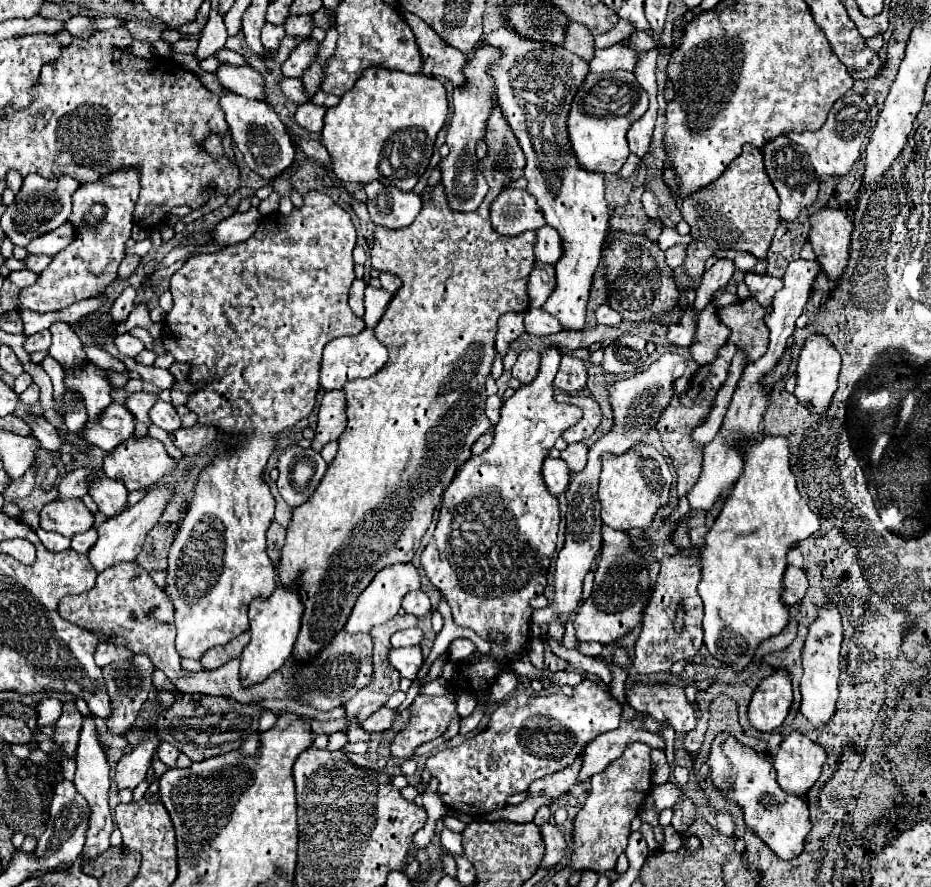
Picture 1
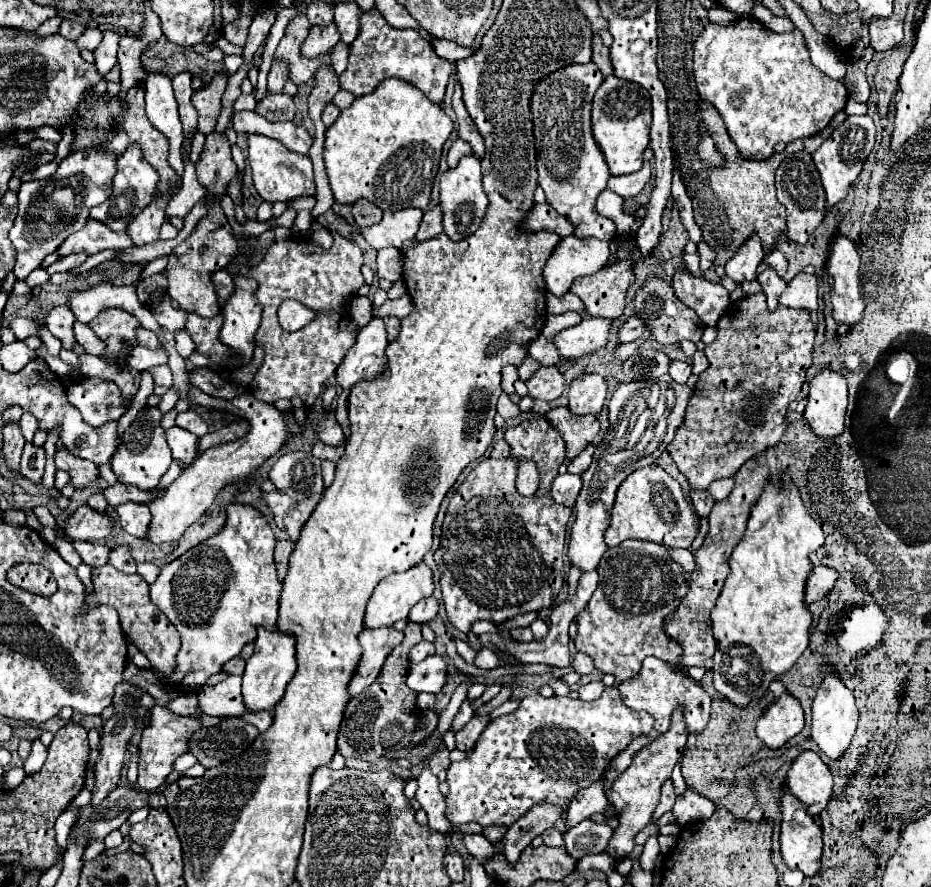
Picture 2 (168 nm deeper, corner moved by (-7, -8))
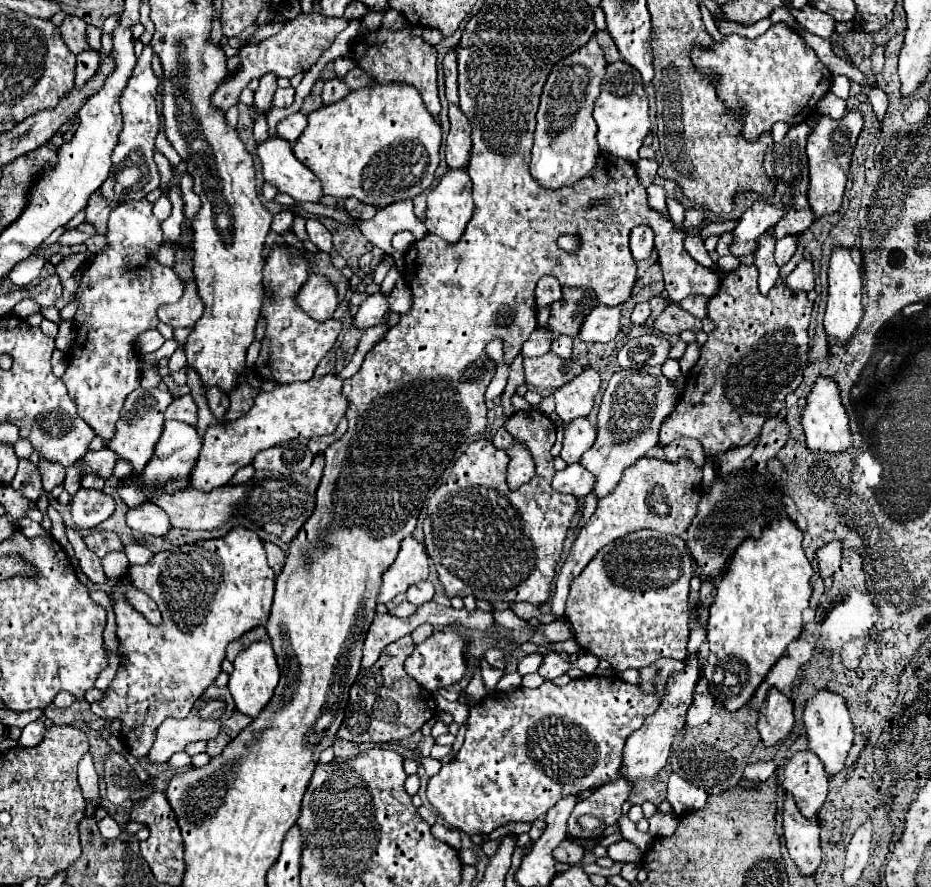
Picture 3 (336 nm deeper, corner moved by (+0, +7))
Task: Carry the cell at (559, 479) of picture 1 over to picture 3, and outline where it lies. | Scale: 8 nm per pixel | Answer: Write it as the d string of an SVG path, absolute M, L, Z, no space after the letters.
M579 463L567 465L563 471L557 471L553 479L553 487L559 493L571 493L575 497L587 497L595 487L595 475L583 469Z

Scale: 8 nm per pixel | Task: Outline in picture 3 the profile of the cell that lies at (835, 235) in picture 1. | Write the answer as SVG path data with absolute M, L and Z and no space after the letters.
M833 249L831 263L829 263L829 299L825 309L825 333L827 341L833 339L839 345L847 345L859 327L863 317L863 279L861 279L861 267L851 259L849 249Z

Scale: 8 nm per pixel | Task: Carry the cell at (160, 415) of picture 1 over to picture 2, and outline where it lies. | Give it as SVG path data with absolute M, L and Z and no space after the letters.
M172 426L172 428L166 430L166 440L168 440L168 446L172 450L172 458L182 460L184 466L194 462L198 436L194 436L192 432L182 430L180 426Z

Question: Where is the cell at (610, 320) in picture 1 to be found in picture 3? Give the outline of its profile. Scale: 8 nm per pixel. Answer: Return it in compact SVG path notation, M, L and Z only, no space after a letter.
M639 303L639 305L633 309L633 313L631 313L631 321L633 321L635 325L643 325L643 323L649 319L649 315L651 315L649 303Z

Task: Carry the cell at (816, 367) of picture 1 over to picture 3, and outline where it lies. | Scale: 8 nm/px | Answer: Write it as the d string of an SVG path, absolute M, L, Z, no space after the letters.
M819 377L815 387L807 397L807 407L803 409L803 431L807 437L809 451L825 451L825 453L843 453L851 447L851 431L849 431L849 417L839 397L837 383L833 379Z

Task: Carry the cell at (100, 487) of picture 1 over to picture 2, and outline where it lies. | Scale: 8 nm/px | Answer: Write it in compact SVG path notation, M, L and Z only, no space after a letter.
M124 502L120 506L114 506L114 512L120 516L120 526L136 536L144 538L148 524L150 524L150 510L146 504L136 504L136 502Z

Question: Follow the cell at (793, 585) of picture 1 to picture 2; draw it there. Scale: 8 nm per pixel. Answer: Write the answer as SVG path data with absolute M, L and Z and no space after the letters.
M814 566L808 580L806 580L806 594L804 594L804 604L812 604L820 598L824 598L834 582L838 578L838 572L828 568L828 566Z

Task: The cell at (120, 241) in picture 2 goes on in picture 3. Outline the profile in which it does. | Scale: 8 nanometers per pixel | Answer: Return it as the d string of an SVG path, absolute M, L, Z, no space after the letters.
M97 189L97 191L93 193L93 197L89 197L89 203L87 203L87 217L85 217L85 221L87 221L87 223L93 223L95 229L97 229L97 233L103 235L105 229L107 229L109 213L111 213L111 209L113 209L115 205L117 205L115 201L105 199L105 197L101 195L101 191Z

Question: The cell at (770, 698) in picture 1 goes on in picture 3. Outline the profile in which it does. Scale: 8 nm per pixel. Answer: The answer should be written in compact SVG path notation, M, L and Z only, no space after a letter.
M769 689L767 699L763 707L759 709L759 723L757 731L761 735L761 741L765 747L771 747L779 741L783 741L795 725L793 717L793 703L779 691L779 689Z

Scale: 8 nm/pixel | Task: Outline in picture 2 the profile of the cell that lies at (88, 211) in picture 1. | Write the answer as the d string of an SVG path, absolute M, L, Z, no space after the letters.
M132 146L130 152L118 158L116 162L116 174L112 178L112 194L104 204L98 204L92 208L90 218L106 224L110 230L128 230L128 224L138 216L150 202L152 202L152 192L156 190L158 184L158 172L144 160L140 148Z

